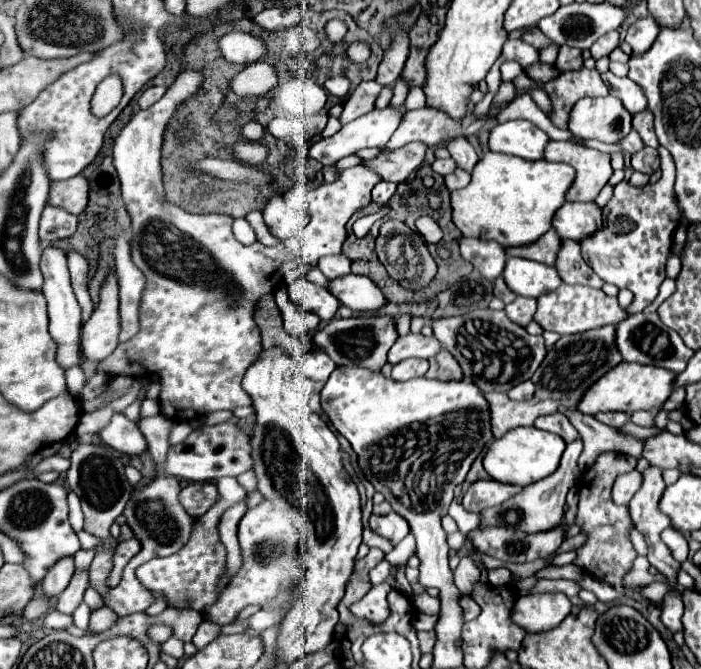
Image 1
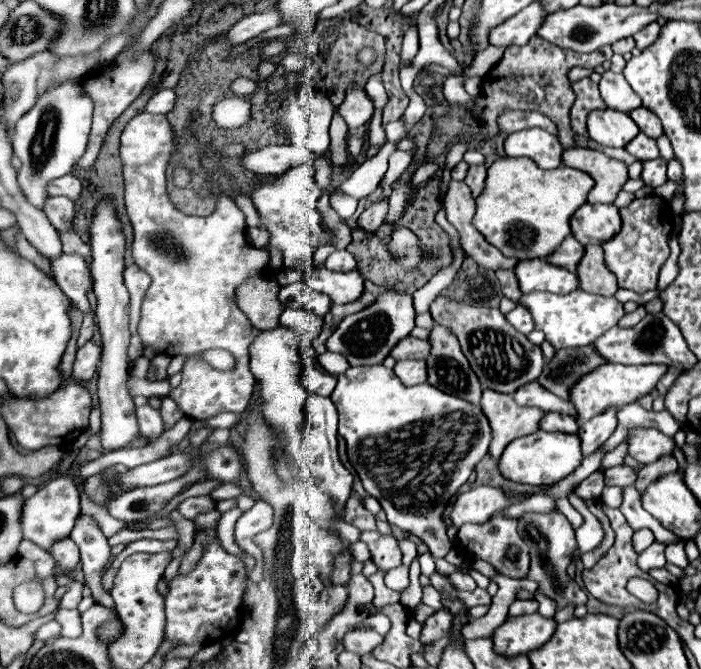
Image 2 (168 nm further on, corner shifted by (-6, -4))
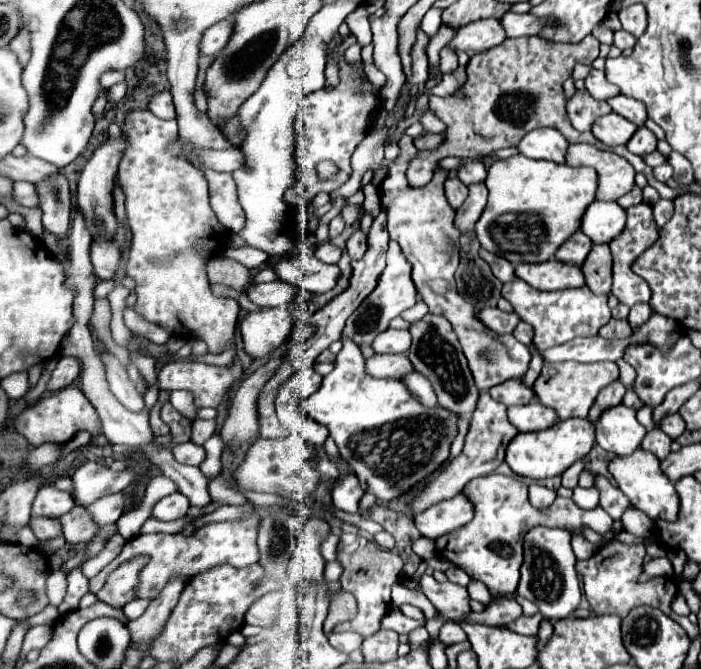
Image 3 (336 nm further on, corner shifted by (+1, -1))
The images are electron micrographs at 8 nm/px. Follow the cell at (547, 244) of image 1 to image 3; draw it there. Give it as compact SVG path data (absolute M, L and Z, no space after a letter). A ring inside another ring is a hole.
M576 231L556 253L556 257L564 263L574 263L574 265L582 265L584 257L588 257L590 249L592 249L592 239L588 239L582 231Z

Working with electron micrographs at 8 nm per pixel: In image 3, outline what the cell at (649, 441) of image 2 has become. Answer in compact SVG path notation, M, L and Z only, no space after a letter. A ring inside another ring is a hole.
M622 403L612 409L604 409L604 413L600 413L600 421L596 423L596 443L614 455L630 455L636 447L640 447L640 441L644 439L644 435L646 435L646 429L644 425L638 423L636 411L628 409Z

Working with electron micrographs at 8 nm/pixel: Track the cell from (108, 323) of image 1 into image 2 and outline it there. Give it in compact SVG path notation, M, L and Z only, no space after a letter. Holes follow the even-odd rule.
M89 340L83 348L79 348L75 364L73 364L71 378L79 380L79 382L89 380L97 372L97 366L101 362L101 352L103 350L101 350L101 342L99 340Z

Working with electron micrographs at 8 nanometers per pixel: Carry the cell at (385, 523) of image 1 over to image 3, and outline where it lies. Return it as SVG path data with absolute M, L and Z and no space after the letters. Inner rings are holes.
M352 533L340 535L336 559L342 563L340 585L346 591L350 591L358 601L358 615L350 621L350 629L356 633L362 633L364 637L370 637L372 633L376 633L380 629L380 619L384 617L384 613L390 607L390 591L398 579L398 573L402 571L402 559L398 555L378 547L376 543L360 537L360 535L352 535Z

